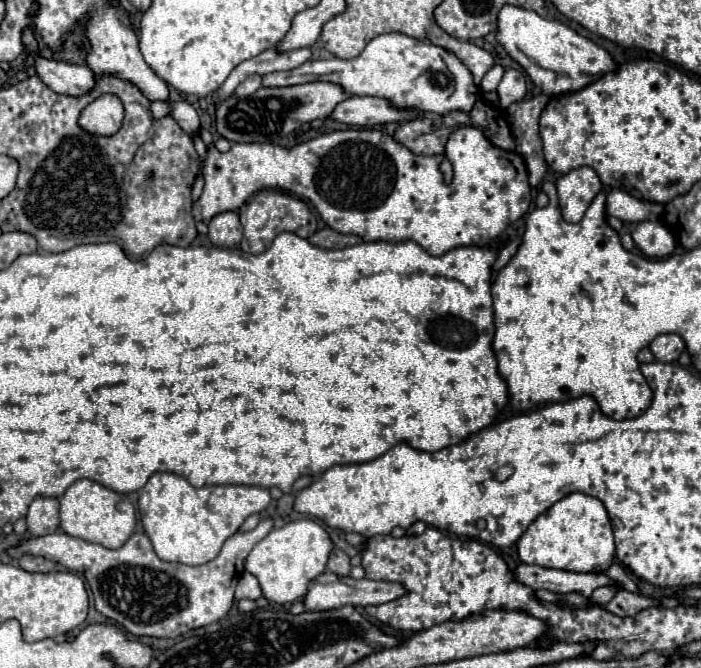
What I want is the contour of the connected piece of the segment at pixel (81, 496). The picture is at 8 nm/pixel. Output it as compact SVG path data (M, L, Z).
M79 479L75 481L59 499L61 503L61 529L67 535L99 543L107 549L119 549L135 531L136 517L135 507L131 505L127 495L115 493L101 483L95 483L91 479Z

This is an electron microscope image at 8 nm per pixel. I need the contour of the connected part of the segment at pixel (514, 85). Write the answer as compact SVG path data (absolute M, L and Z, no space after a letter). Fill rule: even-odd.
M507 69L499 87L497 87L497 93L499 93L499 103L503 109L521 101L527 93L527 83L525 83L523 73L517 69Z

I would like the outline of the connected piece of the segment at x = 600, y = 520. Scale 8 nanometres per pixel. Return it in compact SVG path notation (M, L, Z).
M571 493L541 513L517 541L523 563L575 573L603 573L615 559L613 529L603 503L585 493Z

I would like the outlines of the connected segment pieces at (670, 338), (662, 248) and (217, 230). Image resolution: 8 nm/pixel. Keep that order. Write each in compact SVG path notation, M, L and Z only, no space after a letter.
M665 333L665 335L655 337L655 341L651 341L649 349L657 361L673 363L685 351L685 341L677 333Z
M661 221L639 223L635 231L631 233L631 237L647 257L667 257L677 247L675 237L667 229L667 225Z
M235 211L219 213L209 223L209 239L217 247L237 247L243 239L243 227Z

